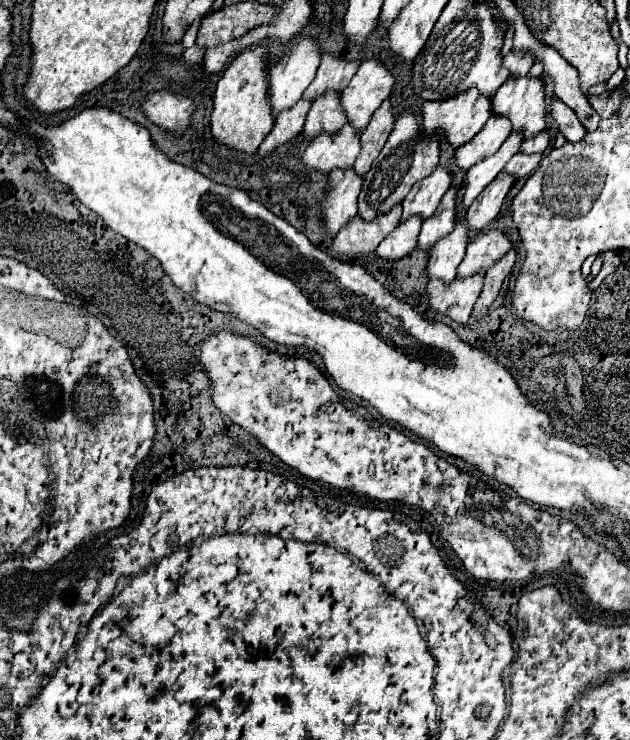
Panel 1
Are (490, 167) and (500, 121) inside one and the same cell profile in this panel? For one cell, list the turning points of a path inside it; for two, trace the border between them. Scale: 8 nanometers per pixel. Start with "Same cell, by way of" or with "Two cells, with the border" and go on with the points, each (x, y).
Two cells, with the border (467, 171), (469, 171), (473, 164), (493, 156), (509, 137), (512, 130)

